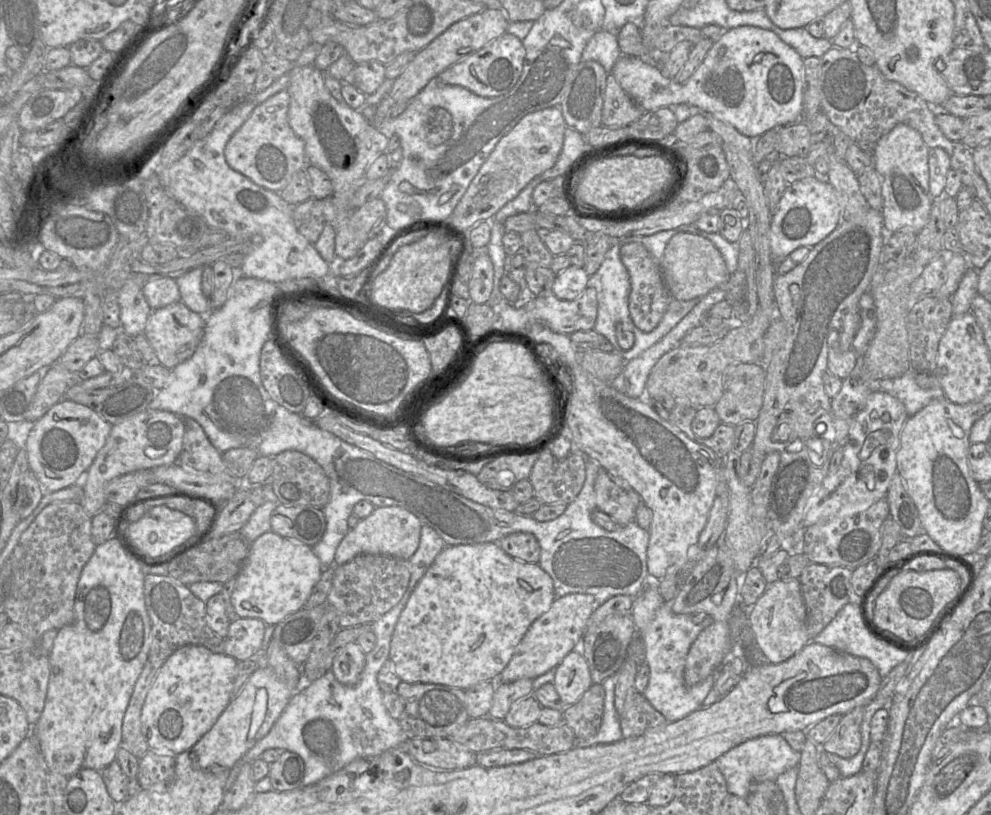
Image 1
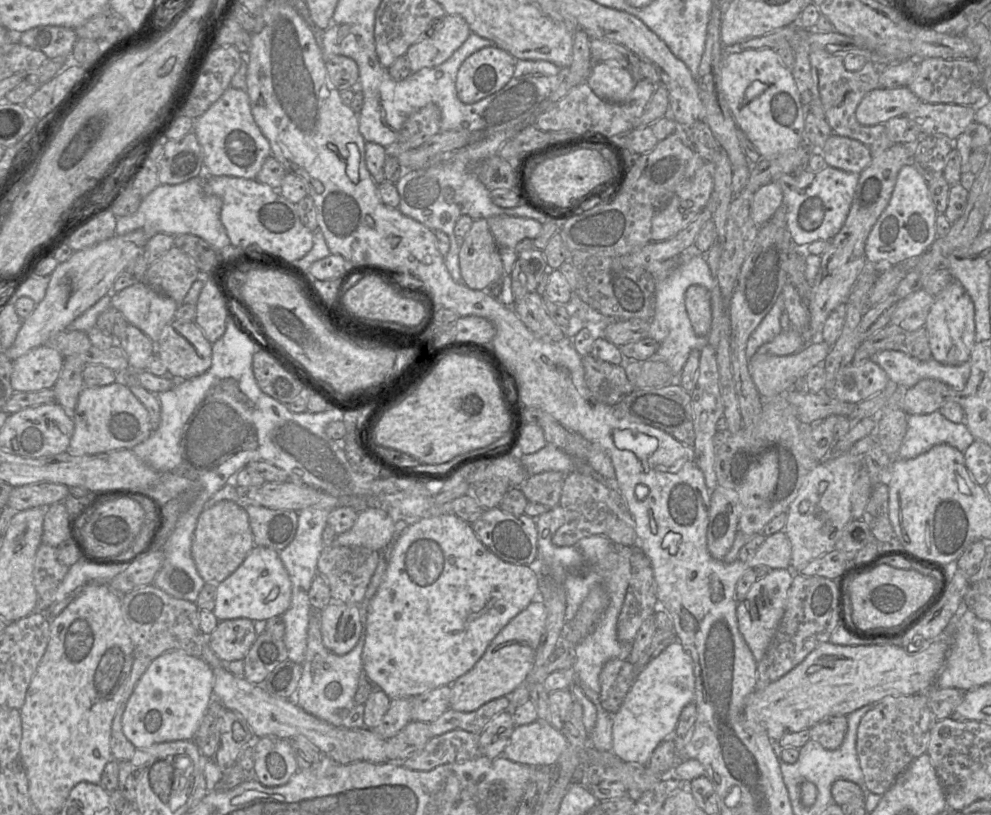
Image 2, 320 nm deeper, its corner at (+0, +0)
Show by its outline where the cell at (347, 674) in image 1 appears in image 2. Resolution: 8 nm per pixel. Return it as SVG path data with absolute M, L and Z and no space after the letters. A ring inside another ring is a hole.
M254 546L238 569L216 586L213 609L219 621L247 618L252 621L281 616L291 603L292 584L279 552L268 547Z

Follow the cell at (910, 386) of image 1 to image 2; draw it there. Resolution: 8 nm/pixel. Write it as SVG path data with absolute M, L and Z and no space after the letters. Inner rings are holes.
M939 410L908 415L907 431L898 458L915 458L939 444L948 444L964 453L974 440L965 423L951 422Z

